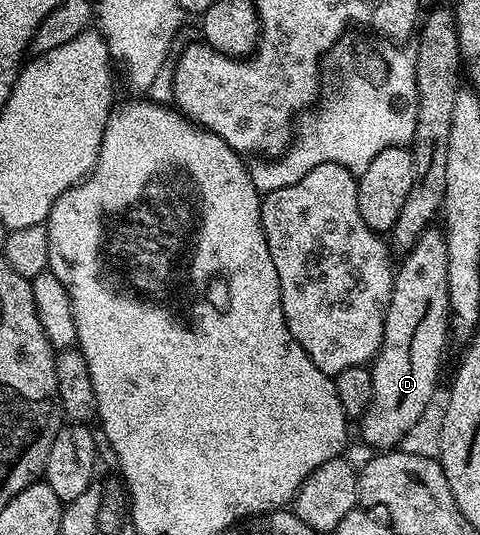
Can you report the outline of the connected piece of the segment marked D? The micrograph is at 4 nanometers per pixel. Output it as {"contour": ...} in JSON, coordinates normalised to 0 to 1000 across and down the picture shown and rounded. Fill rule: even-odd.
{"contour":[[[896,426],[873,441],[863,460],[850,462],[846,479],[819,514],[819,551],[802,593],[802,626],[794,656],[773,679],[777,693],[777,746],[748,783],[750,817],[794,845],[833,836],[860,804],[860,794],[885,774],[902,735],[910,729],[910,705],[919,699],[919,667],[927,662],[927,630],[940,624],[935,548],[931,546],[931,456],[925,436]]]}

